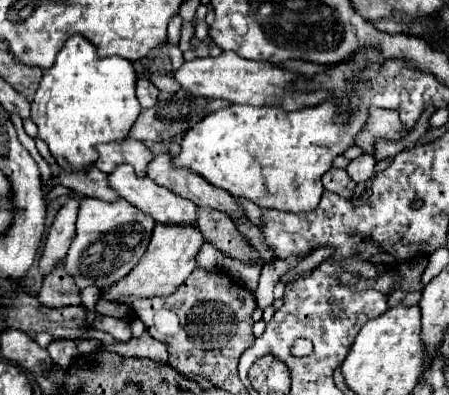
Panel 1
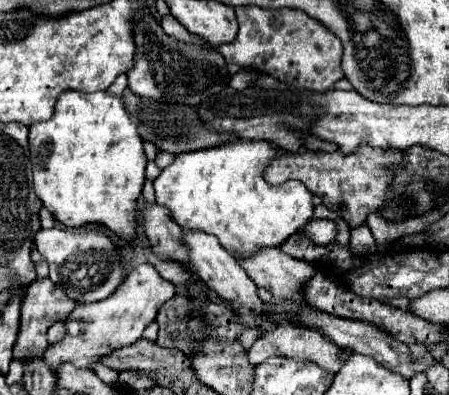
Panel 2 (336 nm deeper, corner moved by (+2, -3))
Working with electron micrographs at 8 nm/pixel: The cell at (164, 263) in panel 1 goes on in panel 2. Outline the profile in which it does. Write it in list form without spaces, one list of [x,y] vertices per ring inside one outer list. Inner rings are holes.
[[[140,264],[106,300],[78,304],[72,310],[72,314],[66,318],[66,332],[70,332],[70,336],[66,336],[56,346],[48,346],[44,352],[44,358],[48,358],[48,366],[56,370],[58,364],[70,362],[76,368],[92,368],[100,356],[136,342],[142,336],[144,328],[154,322],[158,308],[174,294],[176,286],[160,278],[158,270],[152,264]]]

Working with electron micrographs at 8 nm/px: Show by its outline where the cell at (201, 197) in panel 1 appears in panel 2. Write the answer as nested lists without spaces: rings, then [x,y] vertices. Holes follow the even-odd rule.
[[[280,246],[260,248],[252,256],[236,258],[256,286],[264,286],[272,292],[274,298],[296,298],[296,286],[308,282],[308,276],[314,274],[314,266],[296,260],[280,250]]]

